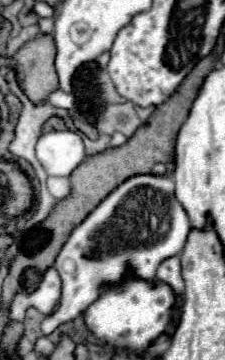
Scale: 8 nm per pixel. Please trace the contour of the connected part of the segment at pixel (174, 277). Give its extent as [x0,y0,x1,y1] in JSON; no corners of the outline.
[155,255,183,307]

